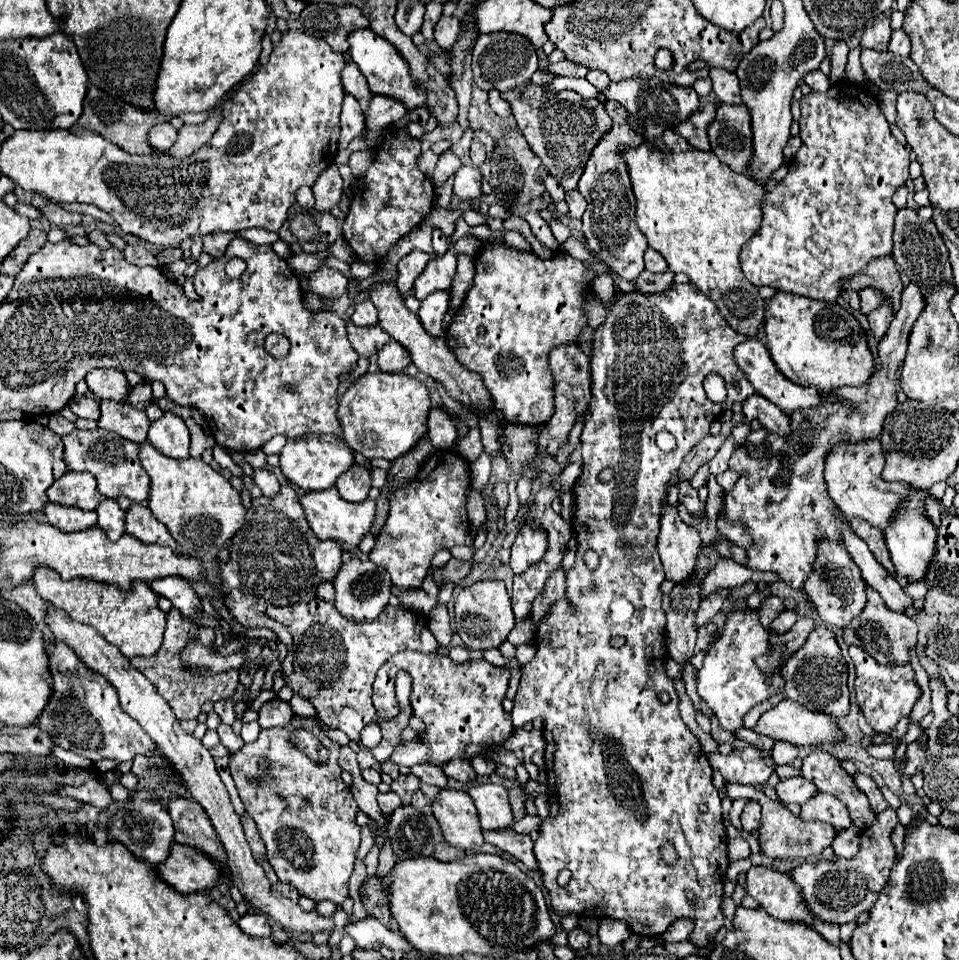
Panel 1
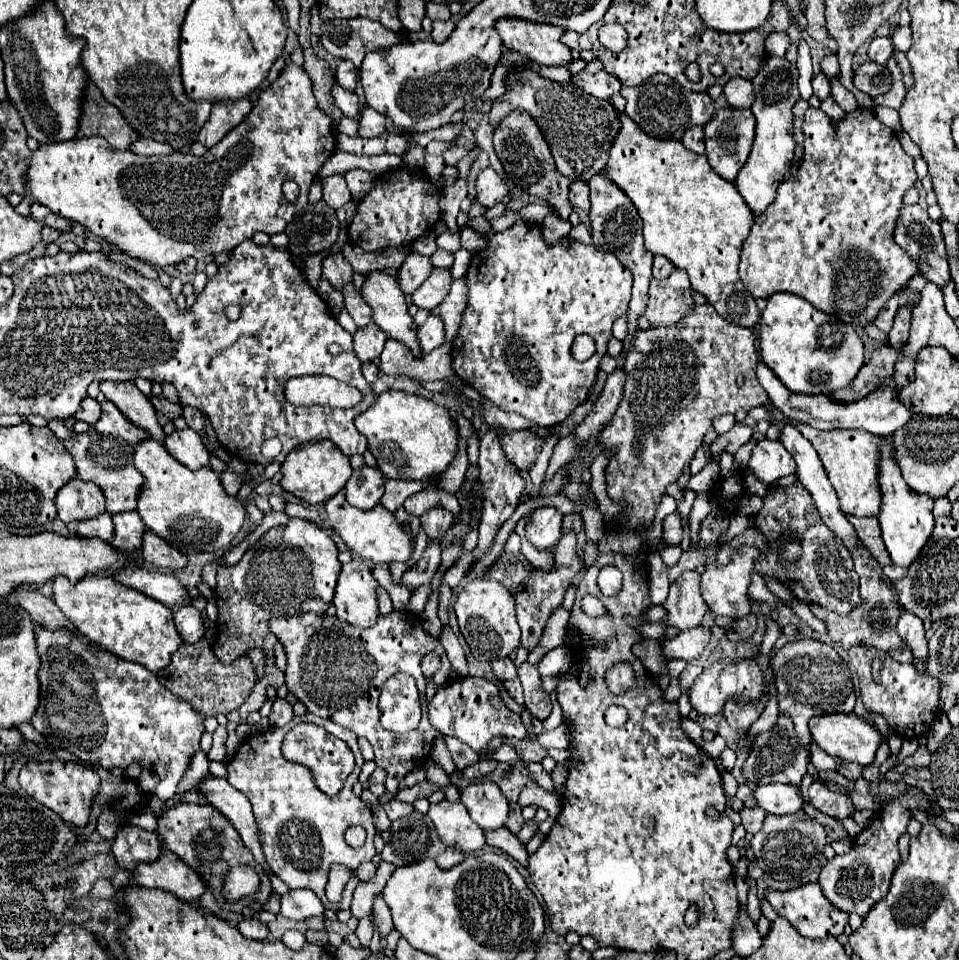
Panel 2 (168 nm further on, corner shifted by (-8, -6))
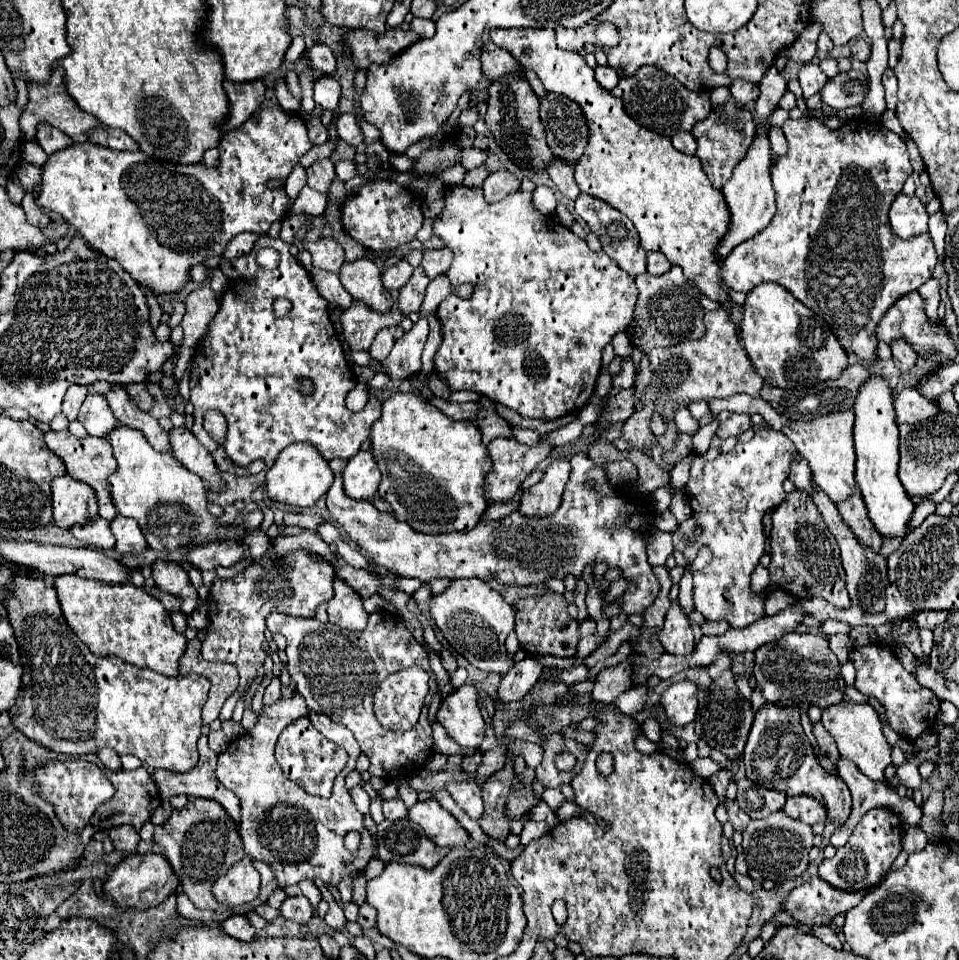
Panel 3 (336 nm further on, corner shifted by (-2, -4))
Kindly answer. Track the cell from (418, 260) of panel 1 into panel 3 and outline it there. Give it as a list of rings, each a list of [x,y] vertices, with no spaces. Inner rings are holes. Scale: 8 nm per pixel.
[[[399,260],[395,266],[383,270],[383,286],[387,290],[399,290],[409,282],[411,274],[413,274],[413,266],[407,260]]]

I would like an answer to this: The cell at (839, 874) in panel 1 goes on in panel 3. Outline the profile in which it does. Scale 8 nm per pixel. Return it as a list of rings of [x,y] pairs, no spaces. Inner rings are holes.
[[[887,808],[869,810],[855,826],[849,842],[837,848],[837,854],[819,864],[819,878],[837,890],[845,892],[867,892],[891,870],[893,860],[901,852],[901,830],[899,816]]]

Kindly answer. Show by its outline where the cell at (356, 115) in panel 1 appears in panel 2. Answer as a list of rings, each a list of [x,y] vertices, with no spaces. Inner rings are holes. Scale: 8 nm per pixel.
[[[337,82],[333,84],[331,88],[331,96],[333,96],[333,102],[335,106],[349,118],[357,118],[359,114],[359,98],[355,92],[349,92],[349,90],[343,90]]]

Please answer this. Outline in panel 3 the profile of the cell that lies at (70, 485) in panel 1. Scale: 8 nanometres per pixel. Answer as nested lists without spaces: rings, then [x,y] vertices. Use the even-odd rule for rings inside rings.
[[[59,476],[51,482],[53,490],[53,522],[61,528],[71,528],[77,522],[85,522],[89,518],[89,506],[97,498],[95,492],[73,480],[71,476]]]

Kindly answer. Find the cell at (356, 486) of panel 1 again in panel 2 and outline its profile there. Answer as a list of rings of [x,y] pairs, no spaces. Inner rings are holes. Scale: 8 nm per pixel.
[[[363,464],[361,468],[353,470],[349,482],[345,484],[347,502],[361,510],[369,510],[379,504],[383,496],[383,484],[385,484],[385,478],[381,470]]]

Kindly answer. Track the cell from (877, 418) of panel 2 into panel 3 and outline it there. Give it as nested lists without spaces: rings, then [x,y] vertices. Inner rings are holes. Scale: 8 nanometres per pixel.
[[[905,388],[893,396],[893,408],[897,414],[897,424],[913,424],[927,420],[937,414],[937,404],[921,396],[915,388]]]

